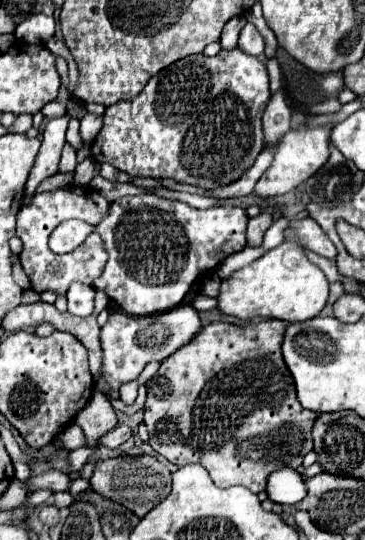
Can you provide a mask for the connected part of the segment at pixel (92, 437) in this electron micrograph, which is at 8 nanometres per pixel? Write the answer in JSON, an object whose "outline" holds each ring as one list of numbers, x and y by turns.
{"outline":[[95,391,93,397,89,399,89,403,73,419,73,423,83,429,83,433,89,439,91,447,97,445,97,439,105,431,116,427,117,422,118,419,114,408,101,391]]}

